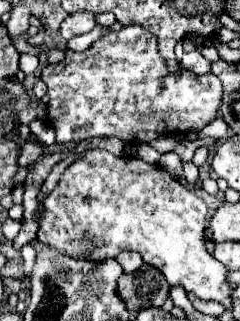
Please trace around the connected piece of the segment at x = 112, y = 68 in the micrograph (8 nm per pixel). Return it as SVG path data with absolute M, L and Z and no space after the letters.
M140 24L114 30L96 40L84 52L66 50L64 60L44 66L40 78L48 86L48 122L56 132L56 142L86 140L92 136L116 136L124 142L138 144L148 144L168 134L188 138L218 118L218 108L222 102L222 84L214 74L196 76L186 68L170 72L164 56L160 54L158 38L146 32Z

